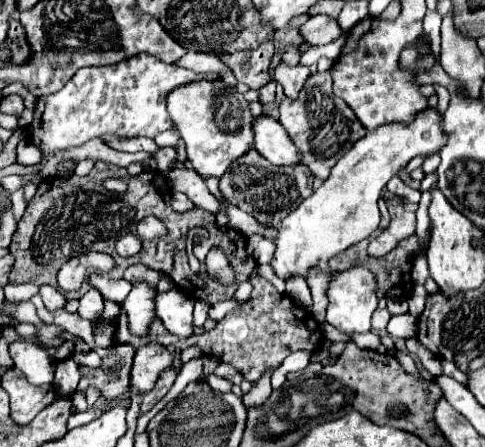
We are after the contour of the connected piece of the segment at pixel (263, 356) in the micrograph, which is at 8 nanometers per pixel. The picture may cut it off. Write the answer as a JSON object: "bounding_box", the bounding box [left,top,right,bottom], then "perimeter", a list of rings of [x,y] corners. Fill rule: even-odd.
{"bounding_box":[116,267,323,382],"perimeter":[[[257,267],[250,275],[249,281],[253,286],[249,300],[239,310],[229,312],[207,334],[199,334],[199,336],[191,334],[187,338],[171,336],[171,332],[167,332],[163,328],[163,324],[159,324],[159,320],[153,320],[155,324],[151,324],[149,336],[139,337],[132,335],[129,332],[127,315],[122,304],[120,304],[120,321],[118,321],[117,325],[116,340],[119,343],[132,345],[135,350],[151,342],[161,344],[161,346],[175,346],[179,352],[189,348],[189,346],[193,346],[193,344],[199,344],[203,354],[217,356],[221,362],[231,364],[249,382],[257,382],[267,370],[275,370],[277,366],[281,366],[281,362],[291,352],[297,352],[297,350],[315,352],[315,350],[321,348],[323,330],[321,330],[317,320],[313,322],[309,312],[299,308],[289,296],[279,293],[272,284],[258,274]]]}

